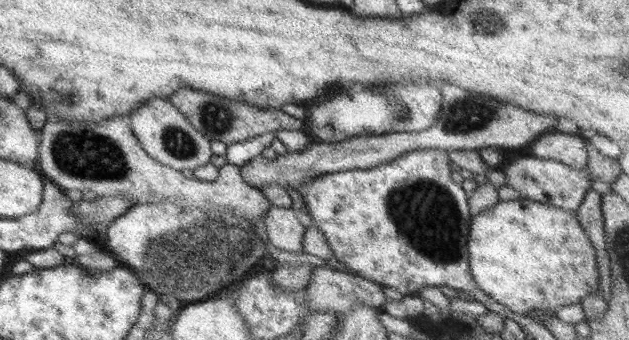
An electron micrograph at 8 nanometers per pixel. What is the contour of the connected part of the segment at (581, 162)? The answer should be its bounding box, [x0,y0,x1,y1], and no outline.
[530,131,587,170]

